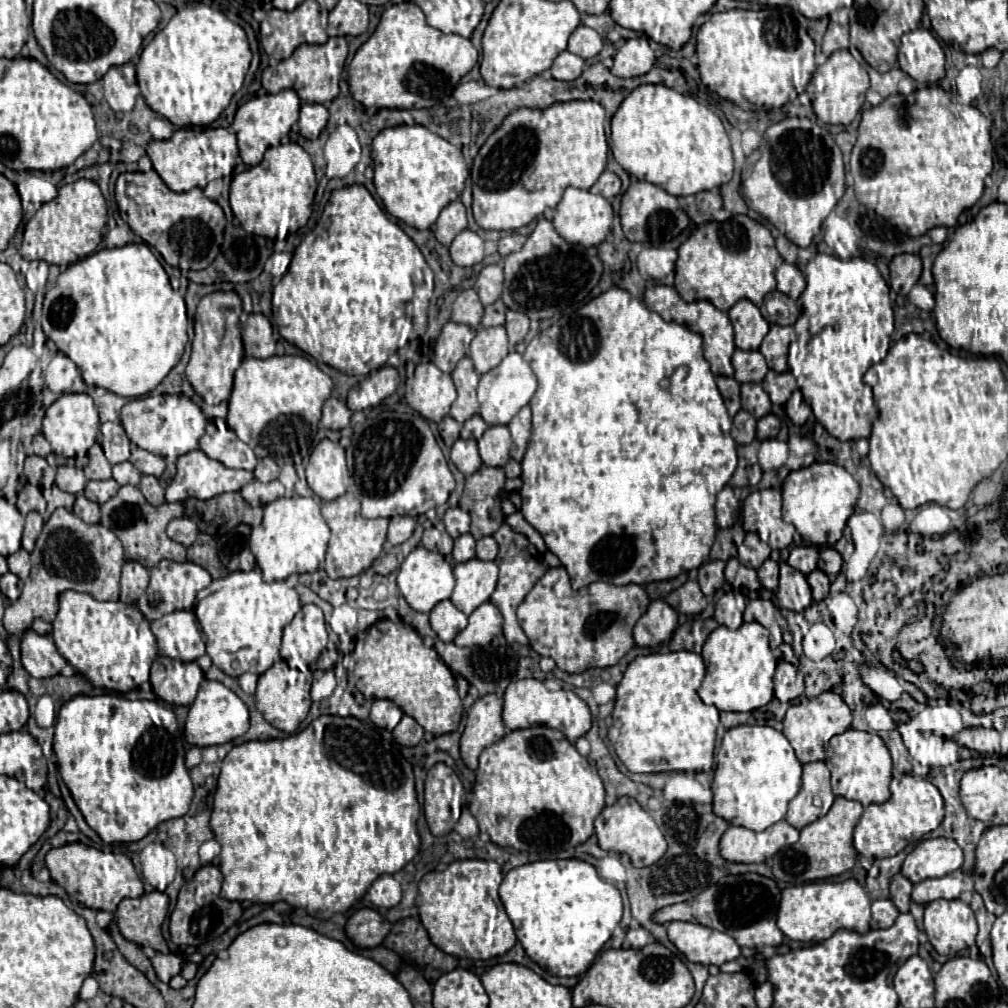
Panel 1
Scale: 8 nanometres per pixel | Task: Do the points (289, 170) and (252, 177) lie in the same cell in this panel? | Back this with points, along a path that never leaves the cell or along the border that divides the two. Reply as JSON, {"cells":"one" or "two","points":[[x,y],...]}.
{"cells":"one","points":[[288,169],[282,177]]}

